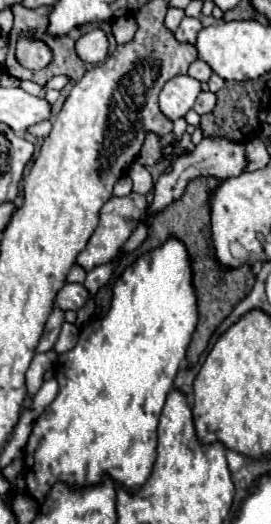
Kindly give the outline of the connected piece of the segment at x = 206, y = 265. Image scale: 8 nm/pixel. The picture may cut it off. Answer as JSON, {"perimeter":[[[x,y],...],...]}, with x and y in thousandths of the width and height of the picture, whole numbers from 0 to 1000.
{"perimeter":[[[723,340],[716,347],[701,347],[701,355],[686,359],[679,374],[657,385],[635,385],[620,397],[605,397],[598,405],[583,405],[561,416],[539,462],[524,462],[509,469],[509,477],[494,477],[472,489],[480,496],[502,496],[509,489],[590,473],[620,458],[620,450],[657,454],[686,469],[701,508],[708,508],[708,542],[716,542],[716,553],[723,553],[731,603],[738,603],[723,634],[716,634],[708,653],[694,660],[694,676],[686,676],[694,698],[716,698],[731,691],[745,672],[768,664],[768,653],[775,653],[775,641],[790,637],[790,630],[863,592],[863,584],[923,561],[923,553],[937,546],[937,523],[930,523],[923,508],[900,504],[871,515],[812,519],[812,508],[790,492],[790,473],[782,473],[782,462],[775,462],[775,370],[782,370],[790,355],[804,355],[804,347],[812,347],[804,340]]]}

